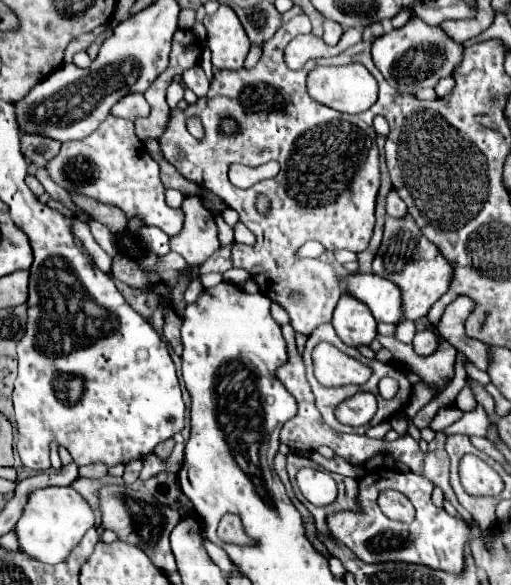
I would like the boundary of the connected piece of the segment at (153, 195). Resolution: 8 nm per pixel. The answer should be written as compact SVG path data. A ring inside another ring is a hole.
M108 114L108 118L90 136L62 144L58 158L54 158L54 162L50 162L46 170L52 180L64 190L78 192L104 204L114 204L122 208L128 218L140 216L146 226L158 226L168 236L180 234L184 226L184 212L170 208L164 202L160 168L134 134L132 120ZM88 160L94 160L94 164L90 164Z

